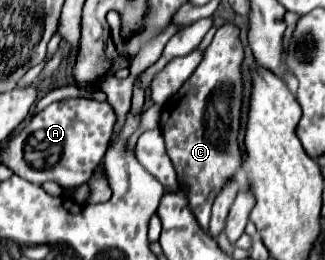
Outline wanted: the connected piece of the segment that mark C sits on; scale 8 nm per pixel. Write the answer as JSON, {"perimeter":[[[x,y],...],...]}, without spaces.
{"perimeter":[[[232,22],[216,30],[212,44],[202,54],[202,62],[182,88],[164,104],[160,114],[166,152],[174,164],[178,184],[186,190],[188,206],[204,232],[208,232],[210,208],[218,190],[236,174],[242,162],[238,132],[240,108],[244,102],[240,72],[244,50],[238,34],[240,30]]]}

